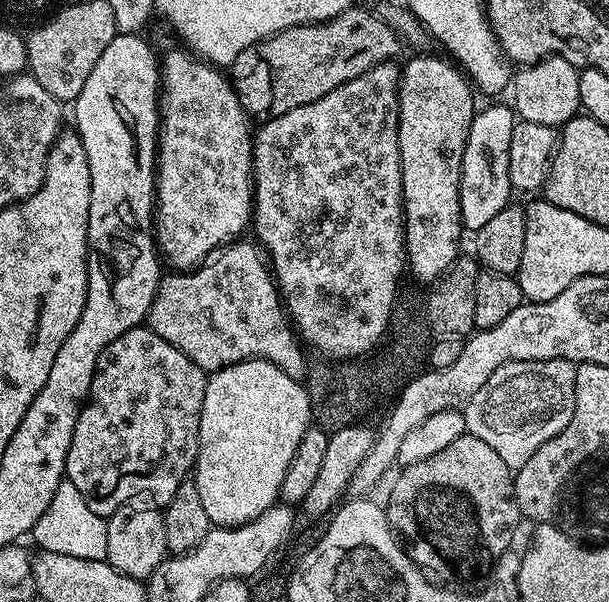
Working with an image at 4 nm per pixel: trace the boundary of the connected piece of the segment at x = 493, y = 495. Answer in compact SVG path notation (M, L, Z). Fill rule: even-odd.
M466 433L453 440L449 448L437 452L437 456L429 456L429 460L421 460L421 464L398 472L399 479L391 490L391 503L385 506L387 521L396 535L415 541L415 547L410 547L409 553L419 569L440 584L463 584L459 582L467 582L470 578L486 579L499 557L512 549L515 529L521 523L515 503L513 472L505 460L501 460L485 440L477 440L477 436Z

